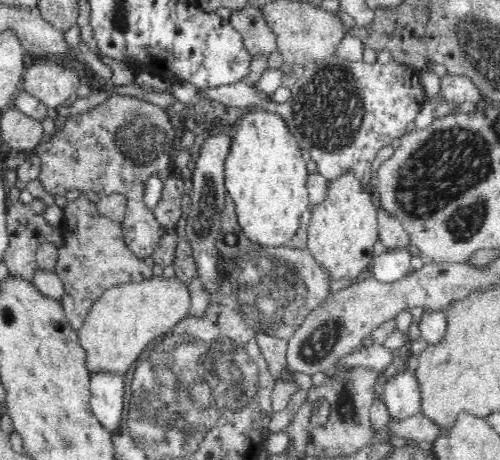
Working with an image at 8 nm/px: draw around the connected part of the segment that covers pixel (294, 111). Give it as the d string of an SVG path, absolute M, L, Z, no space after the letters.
M395 57L385 64L377 61L367 63L363 59L349 61L339 58L336 65L333 62L307 65L305 73L303 72L291 87L291 97L285 103L275 103L273 110L282 114L302 149L312 155L319 174L329 180L350 166L359 181L368 187L373 161L379 149L393 143L395 137L403 137L407 125L414 121L427 99L419 71L419 68Z

